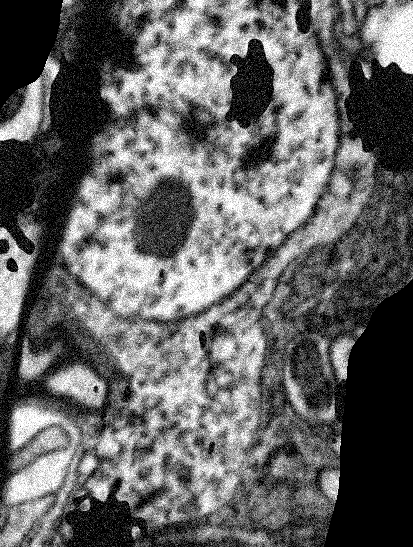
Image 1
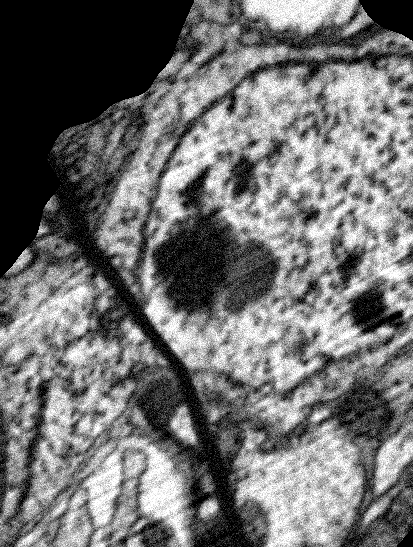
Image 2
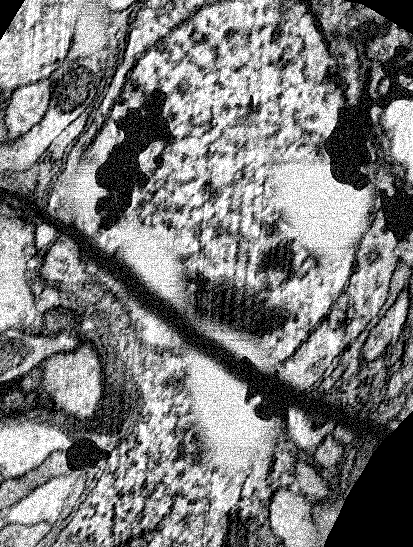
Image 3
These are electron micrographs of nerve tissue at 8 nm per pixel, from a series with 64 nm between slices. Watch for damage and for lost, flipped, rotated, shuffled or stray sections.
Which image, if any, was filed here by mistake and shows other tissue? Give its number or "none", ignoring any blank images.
none

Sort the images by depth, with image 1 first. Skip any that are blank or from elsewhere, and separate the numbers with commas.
1, 2, 3

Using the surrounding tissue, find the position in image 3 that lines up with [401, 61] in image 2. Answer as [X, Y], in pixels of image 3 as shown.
[335, 69]

